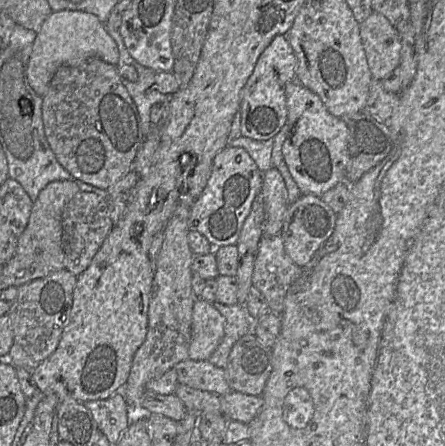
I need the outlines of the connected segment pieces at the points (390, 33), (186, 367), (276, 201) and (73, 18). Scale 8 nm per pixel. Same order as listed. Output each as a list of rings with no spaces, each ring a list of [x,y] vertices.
[[[375,11],[360,24],[360,36],[372,78],[382,81],[401,61],[401,37],[382,14]]]
[[[190,358],[174,366],[178,384],[224,396],[231,391],[227,383],[224,368],[213,365],[209,360],[192,360]]]
[[[270,168],[263,173],[261,196],[265,211],[264,235],[281,234],[288,208],[288,192],[278,169]]]
[[[52,12],[42,24],[33,44],[27,69],[29,85],[37,95],[43,97],[59,67],[75,67],[90,58],[99,58],[115,66],[118,64],[118,47],[106,25],[100,22],[97,16],[87,12]]]

